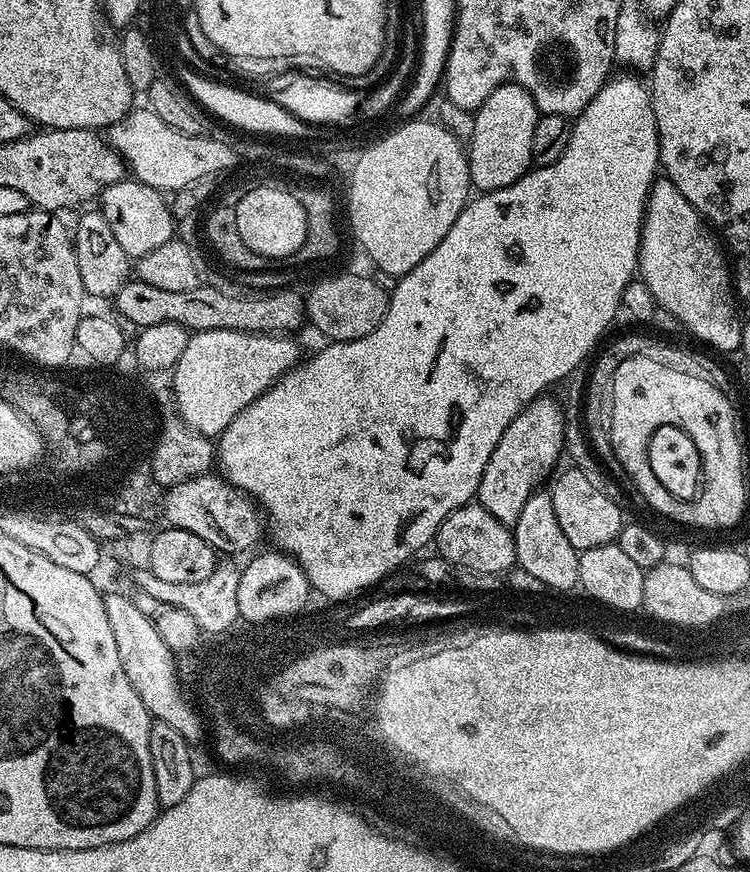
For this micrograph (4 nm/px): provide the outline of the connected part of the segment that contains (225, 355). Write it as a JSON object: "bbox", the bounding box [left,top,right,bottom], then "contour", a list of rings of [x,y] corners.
{"bbox":[171,330,301,438],"contour":[[[202,330],[189,335],[186,350],[182,350],[182,358],[178,358],[176,367],[171,369],[172,392],[176,395],[175,411],[179,412],[184,425],[193,428],[198,434],[209,438],[219,437],[226,431],[230,422],[242,414],[246,406],[250,406],[264,392],[268,391],[276,381],[282,379],[301,363],[300,348],[288,334],[269,334],[267,332],[239,332],[238,330]]]}

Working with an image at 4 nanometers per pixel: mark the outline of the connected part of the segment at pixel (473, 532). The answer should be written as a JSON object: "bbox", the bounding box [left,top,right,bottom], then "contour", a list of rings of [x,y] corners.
{"bbox":[434,502,517,578],"contour":[[[478,502],[463,504],[454,510],[454,514],[450,514],[450,518],[446,518],[446,522],[442,522],[436,532],[434,548],[451,567],[459,568],[465,573],[481,572],[496,578],[499,577],[499,572],[507,573],[517,567],[512,528],[498,522],[498,518],[494,518],[494,514],[490,514],[490,510]]]}

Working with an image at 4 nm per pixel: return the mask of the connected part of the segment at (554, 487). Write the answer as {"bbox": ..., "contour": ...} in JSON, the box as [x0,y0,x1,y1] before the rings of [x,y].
{"bbox":[550,468,626,550],"contour":[[[576,468],[558,476],[551,481],[553,484],[550,484],[550,491],[554,514],[558,514],[558,526],[562,526],[566,538],[570,538],[570,546],[583,550],[613,543],[626,523],[626,517],[620,513],[619,506],[586,473]]]}

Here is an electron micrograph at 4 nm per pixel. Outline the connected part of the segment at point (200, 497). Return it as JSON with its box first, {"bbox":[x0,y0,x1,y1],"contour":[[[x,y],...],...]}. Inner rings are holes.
{"bbox":[163,474,266,553],"contour":[[[220,474],[190,478],[181,484],[171,485],[163,493],[164,524],[169,528],[185,528],[198,534],[202,542],[215,548],[217,553],[253,551],[255,544],[266,536],[266,520],[255,499],[241,488],[229,484]]]}

